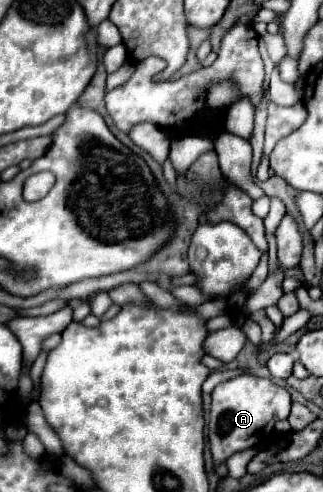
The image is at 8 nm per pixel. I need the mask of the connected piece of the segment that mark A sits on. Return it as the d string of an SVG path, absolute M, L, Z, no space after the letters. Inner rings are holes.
M241 374L227 382L221 382L211 392L211 414L209 414L209 444L213 464L219 466L239 450L251 448L275 430L275 422L287 420L291 414L291 396L285 388L273 384L267 378ZM273 428L273 430L271 430Z

